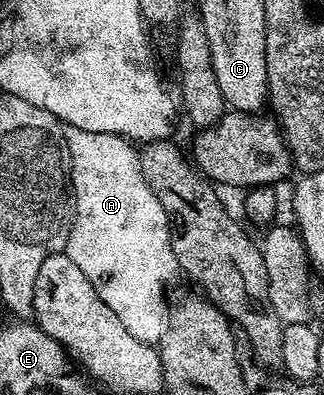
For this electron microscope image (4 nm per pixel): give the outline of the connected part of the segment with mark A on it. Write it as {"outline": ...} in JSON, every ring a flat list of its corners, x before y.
{"outline":[[85,131,82,134,82,141,84,143,66,143,70,154,70,184,74,187,74,224,70,230,64,253,68,257,72,257,72,261,76,261,76,266,83,271,84,277,88,277,88,281,92,281,96,293,100,293,100,301,104,301,104,305,108,305,108,309,112,309,112,313,116,313,116,317,120,317,124,329,128,329,128,333,132,333,132,337,151,345,157,344,166,331,167,325,170,324,171,308,166,307,166,286,174,278,179,278,180,275,176,253,172,249,172,241,170,240,170,222,164,213,164,205,160,205,160,201,156,201,156,193,152,193,152,189,144,177,142,166,138,160,138,151,131,140,112,133,88,133]]}

